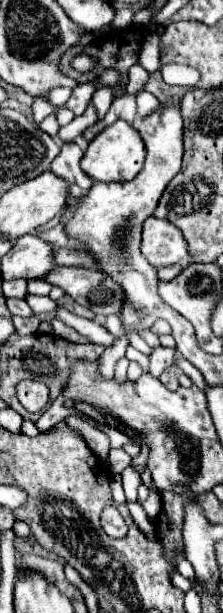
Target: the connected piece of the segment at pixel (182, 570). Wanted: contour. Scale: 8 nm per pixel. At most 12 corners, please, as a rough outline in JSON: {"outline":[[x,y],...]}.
{"outline":[[177,552],[177,571],[195,580],[195,572],[184,553]]}

